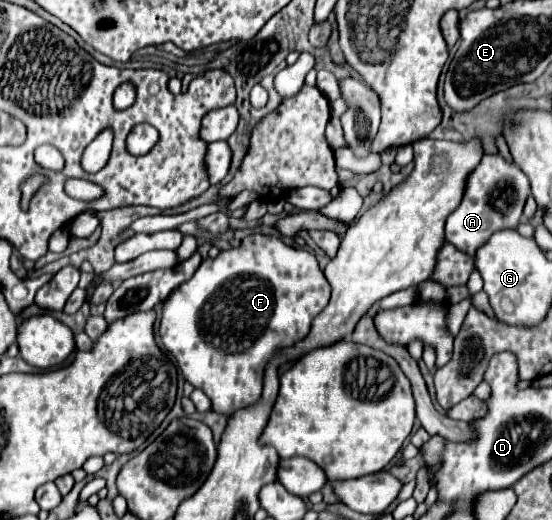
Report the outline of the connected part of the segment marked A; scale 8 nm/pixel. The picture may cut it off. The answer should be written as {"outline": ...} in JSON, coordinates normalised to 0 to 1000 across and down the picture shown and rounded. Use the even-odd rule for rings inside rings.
{"outline":[[[879,296],[868,319],[846,338],[839,388],[810,419],[806,462],[817,465],[824,477],[857,492],[861,481],[875,473],[893,446],[911,442],[911,438],[937,438],[958,373],[962,373],[958,342],[947,335],[947,327],[940,327],[940,319],[933,319],[929,312],[918,312],[908,296]],[[897,365],[908,365],[908,373],[893,377]],[[918,369],[926,377],[915,385],[915,404],[900,404],[900,392],[911,388]]]}

